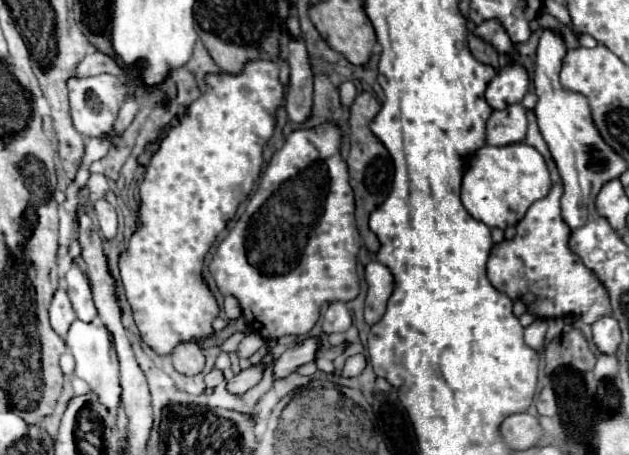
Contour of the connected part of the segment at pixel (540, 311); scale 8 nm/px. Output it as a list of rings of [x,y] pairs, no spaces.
[[[527,110],[529,132],[525,142],[541,152],[551,172],[553,188],[551,192],[537,200],[525,214],[525,218],[517,224],[517,234],[513,240],[503,240],[493,246],[489,262],[487,262],[487,278],[499,292],[507,294],[511,300],[521,300],[527,306],[527,312],[533,318],[563,318],[581,314],[593,306],[603,306],[603,314],[611,312],[607,304],[607,288],[603,282],[579,260],[579,256],[571,250],[571,228],[567,228],[561,216],[561,194],[563,194],[563,180],[557,172],[557,166],[549,154],[549,148],[537,128],[537,120],[533,110]]]

